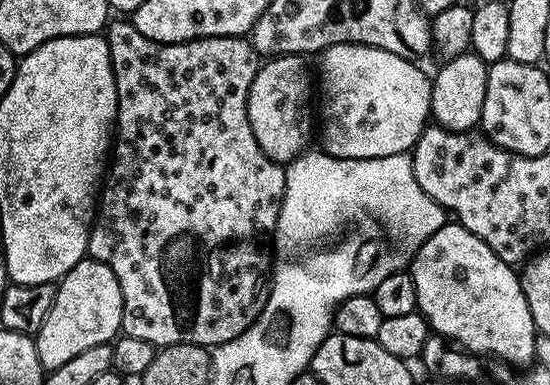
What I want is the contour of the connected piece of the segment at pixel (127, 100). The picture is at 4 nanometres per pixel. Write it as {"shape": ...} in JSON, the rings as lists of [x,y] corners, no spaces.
{"shape":[[[124,17],[113,18],[107,24],[106,38],[116,82],[116,126],[110,166],[98,196],[96,218],[88,232],[88,255],[110,265],[110,269],[114,269],[114,277],[118,277],[118,285],[122,289],[120,330],[123,334],[150,341],[158,349],[179,343],[215,349],[246,333],[268,300],[270,283],[266,276],[270,271],[270,252],[274,247],[286,189],[284,167],[262,153],[262,145],[255,140],[254,131],[250,129],[250,117],[246,113],[250,85],[260,71],[262,56],[252,48],[247,38],[238,35],[191,39],[185,43],[159,43],[150,37],[142,37],[134,24]]]}

